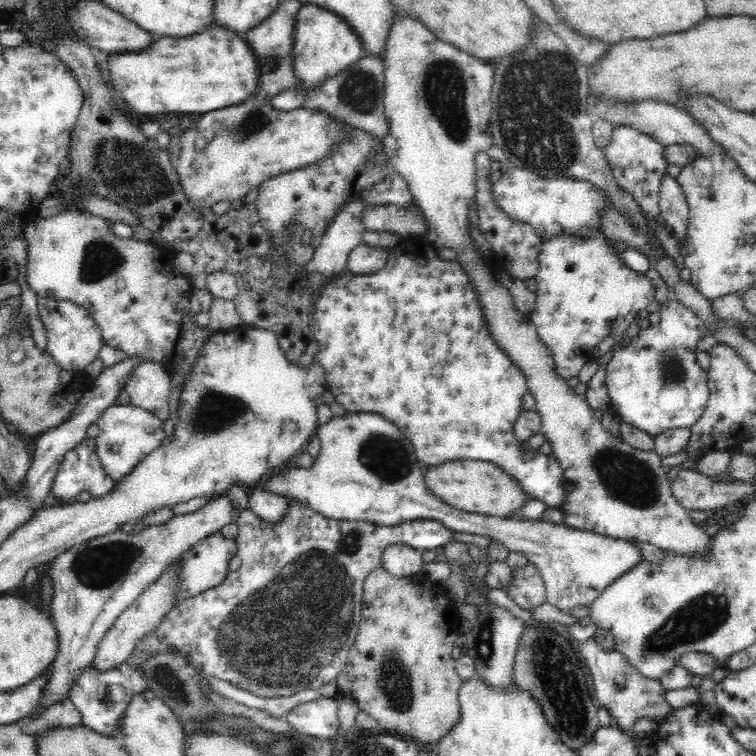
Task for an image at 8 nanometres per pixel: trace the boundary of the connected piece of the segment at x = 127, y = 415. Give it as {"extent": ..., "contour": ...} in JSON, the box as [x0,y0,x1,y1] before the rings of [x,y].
{"extent":[95,405,167,483],"contour":[[[133,405],[110,406],[96,423],[99,434],[95,438],[96,454],[104,473],[115,483],[124,479],[141,461],[162,445],[167,438],[163,423],[154,414]]]}

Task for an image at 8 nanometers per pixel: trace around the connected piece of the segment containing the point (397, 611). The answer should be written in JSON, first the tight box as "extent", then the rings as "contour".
{"extent":[332,566,463,742],"contour":[[[380,566],[365,578],[361,613],[358,634],[332,692],[354,697],[359,710],[372,716],[379,728],[394,730],[410,740],[438,742],[458,722],[461,709],[458,691],[463,682],[452,659],[462,619],[457,608],[437,582],[422,575],[394,577]]]}

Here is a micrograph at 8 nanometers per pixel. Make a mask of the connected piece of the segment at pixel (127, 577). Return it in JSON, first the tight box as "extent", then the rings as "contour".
{"extent":[24,494,234,723],"contour":[[[224,494],[195,512],[173,515],[164,524],[146,527],[138,534],[110,532],[58,554],[51,566],[53,595],[49,609],[58,631],[59,650],[37,707],[26,715],[24,723],[52,704],[66,700],[72,684],[85,672],[84,668],[90,667],[98,643],[120,614],[183,552],[234,522],[232,516],[234,501]]]}

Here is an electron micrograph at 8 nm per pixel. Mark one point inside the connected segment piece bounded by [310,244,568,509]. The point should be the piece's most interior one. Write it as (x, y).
(410, 342)

